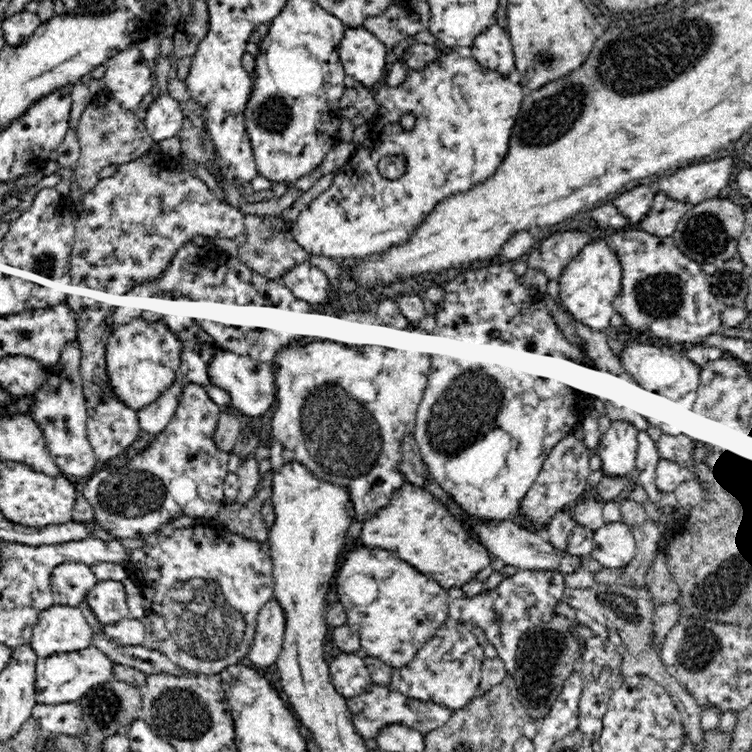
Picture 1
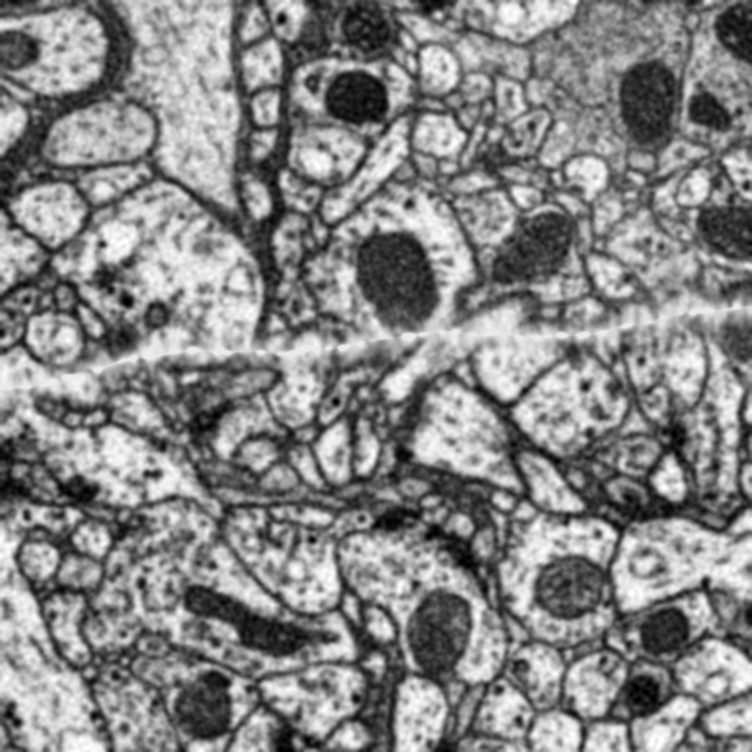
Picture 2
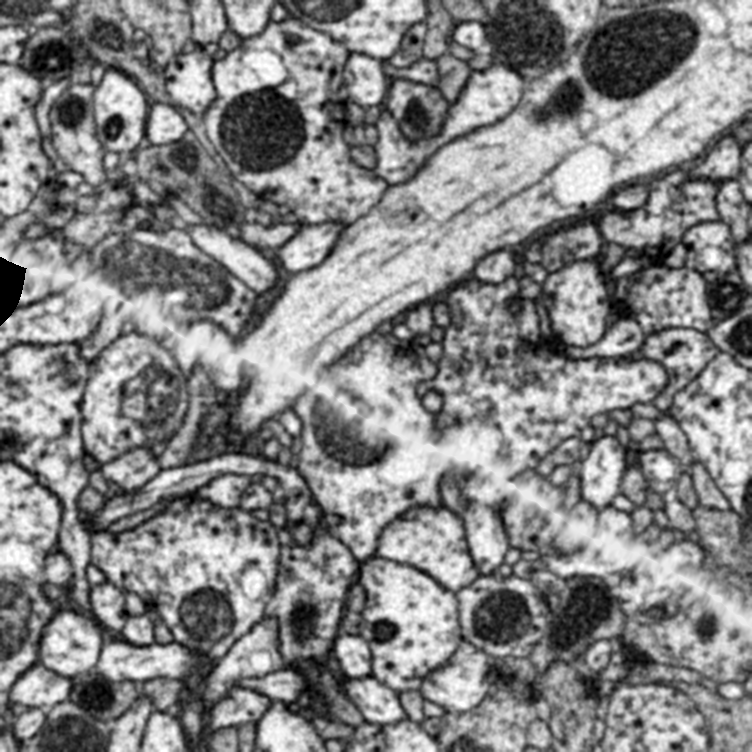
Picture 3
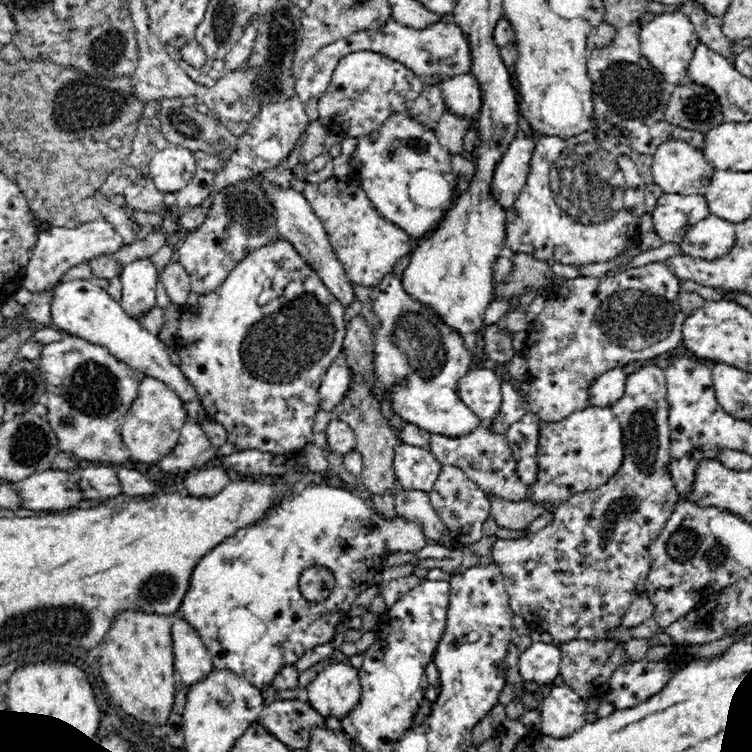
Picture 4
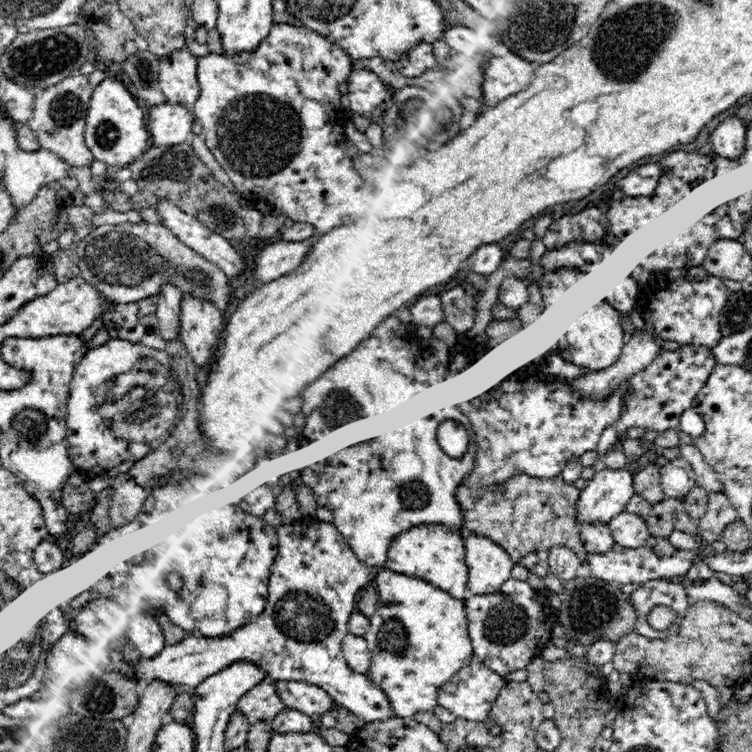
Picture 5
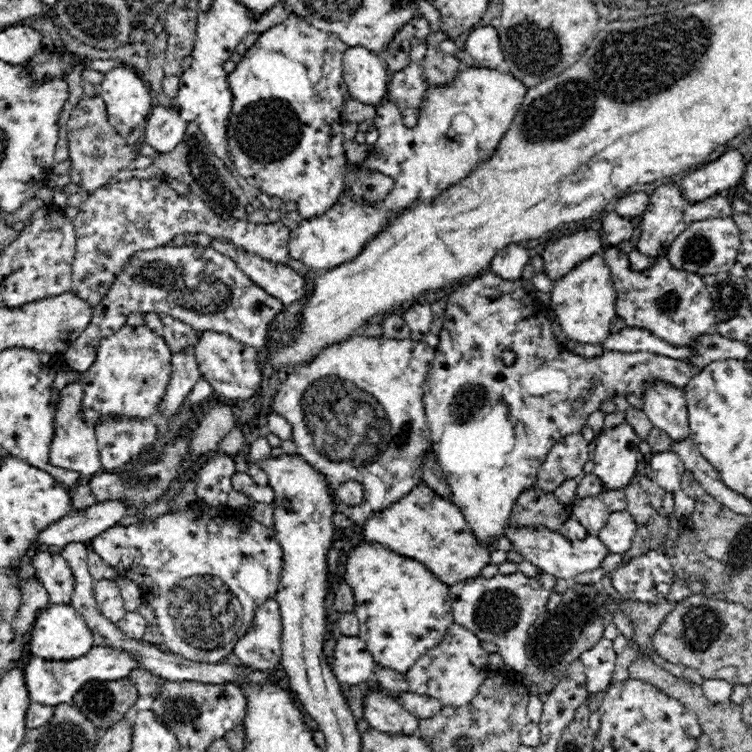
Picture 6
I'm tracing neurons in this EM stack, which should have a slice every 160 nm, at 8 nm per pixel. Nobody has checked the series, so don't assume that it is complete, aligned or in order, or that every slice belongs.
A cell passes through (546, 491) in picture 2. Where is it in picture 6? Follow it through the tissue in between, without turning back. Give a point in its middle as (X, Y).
(261, 648)

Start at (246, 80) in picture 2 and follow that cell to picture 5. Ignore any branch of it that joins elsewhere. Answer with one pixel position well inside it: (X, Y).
(728, 140)

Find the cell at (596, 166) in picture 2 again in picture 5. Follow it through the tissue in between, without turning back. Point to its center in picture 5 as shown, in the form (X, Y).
(630, 530)

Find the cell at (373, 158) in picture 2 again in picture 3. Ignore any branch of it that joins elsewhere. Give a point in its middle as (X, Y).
(675, 441)

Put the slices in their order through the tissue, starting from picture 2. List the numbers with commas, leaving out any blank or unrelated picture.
2, 4, 1, 6, 3, 5

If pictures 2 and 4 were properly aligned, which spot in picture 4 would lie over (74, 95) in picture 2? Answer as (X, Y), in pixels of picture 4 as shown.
(97, 675)

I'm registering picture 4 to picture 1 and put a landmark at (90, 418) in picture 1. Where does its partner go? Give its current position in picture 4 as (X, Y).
(661, 398)

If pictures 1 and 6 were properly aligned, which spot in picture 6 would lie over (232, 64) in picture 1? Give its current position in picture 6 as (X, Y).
(228, 79)

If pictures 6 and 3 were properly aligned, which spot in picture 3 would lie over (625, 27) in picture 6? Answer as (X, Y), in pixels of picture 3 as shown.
(620, 25)

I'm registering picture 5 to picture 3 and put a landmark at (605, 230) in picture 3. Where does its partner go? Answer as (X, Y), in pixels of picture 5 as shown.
(607, 217)

